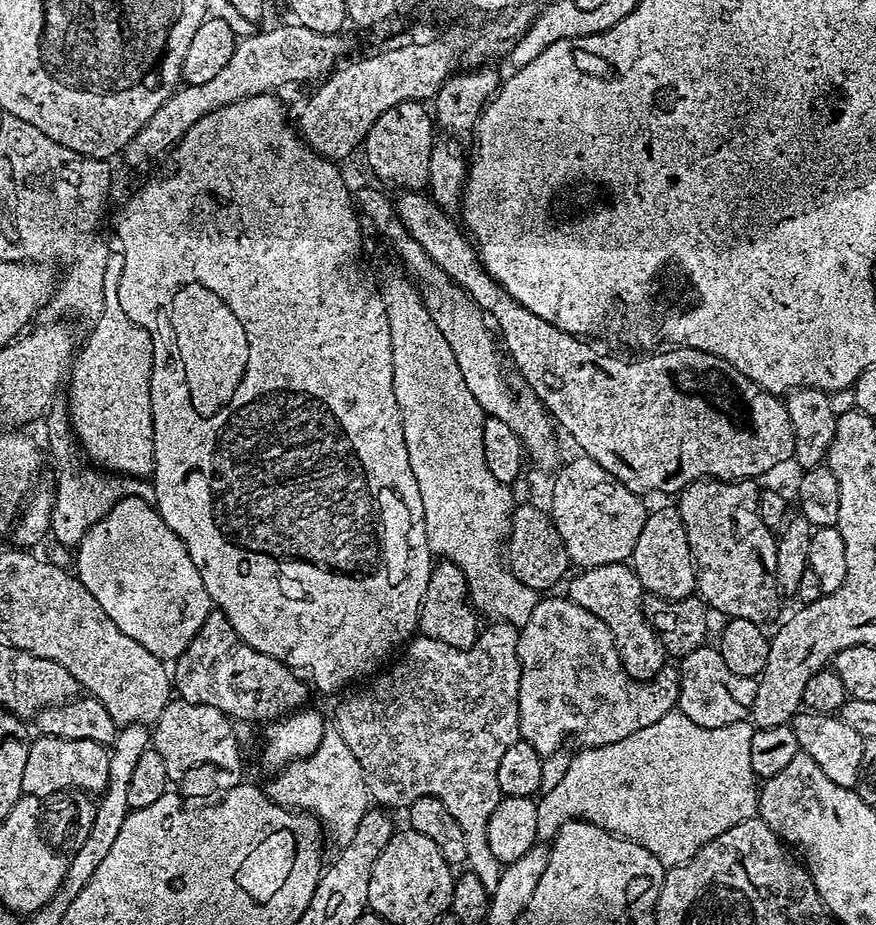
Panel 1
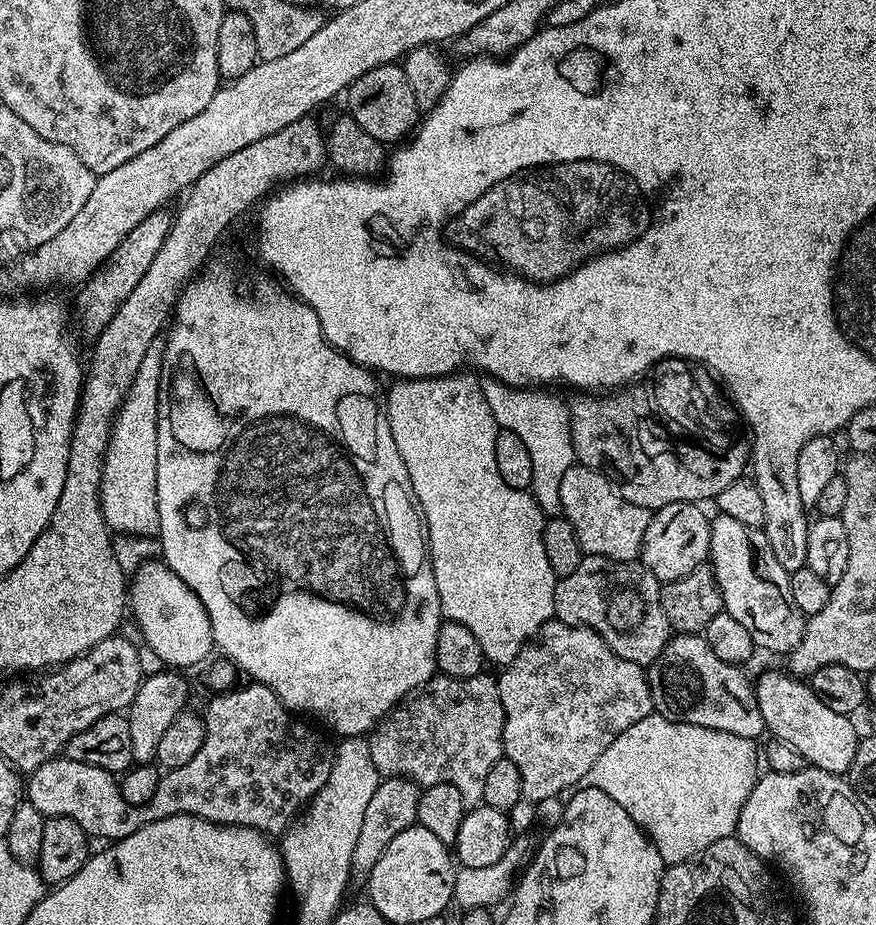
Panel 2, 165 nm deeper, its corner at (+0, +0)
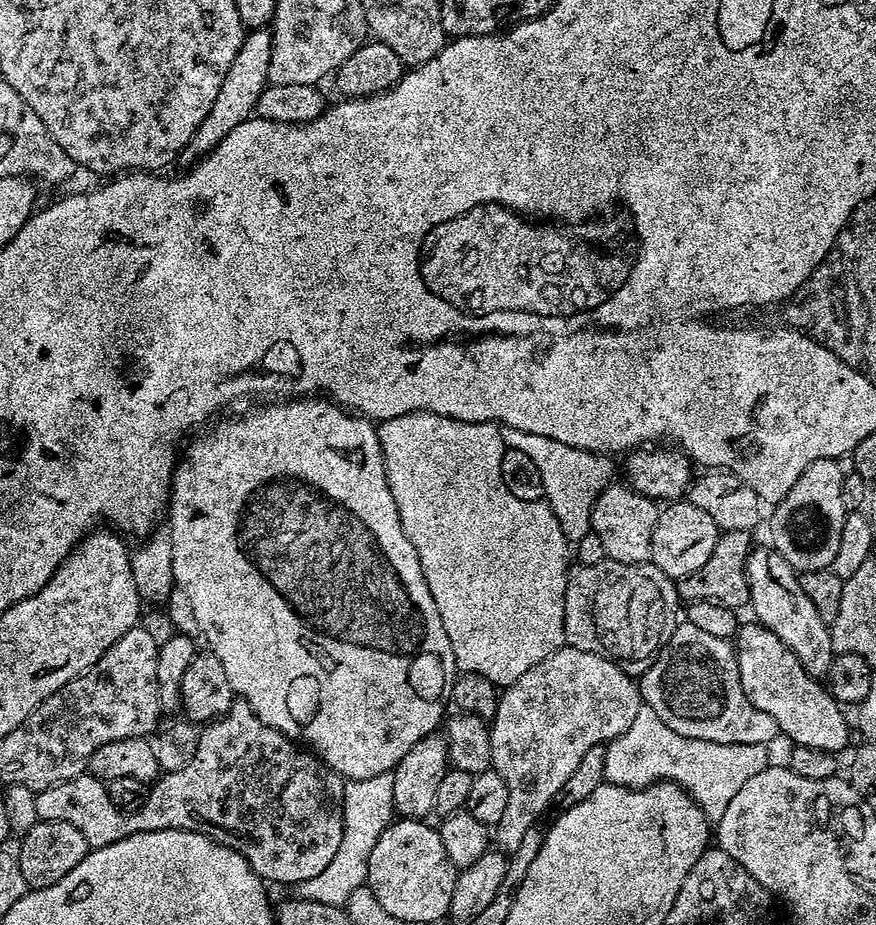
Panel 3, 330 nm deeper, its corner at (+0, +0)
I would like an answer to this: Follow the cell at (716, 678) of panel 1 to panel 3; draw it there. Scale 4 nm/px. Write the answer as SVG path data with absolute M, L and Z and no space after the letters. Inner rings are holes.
M689 627L687 631L676 632L673 636L671 633L652 665L639 677L638 687L643 703L654 710L654 714L658 714L658 718L662 718L670 730L686 738L723 744L764 744L766 738L760 727L766 724L766 717L748 701L748 695L742 690L735 647L729 641L714 638L714 634L706 634L697 628Z

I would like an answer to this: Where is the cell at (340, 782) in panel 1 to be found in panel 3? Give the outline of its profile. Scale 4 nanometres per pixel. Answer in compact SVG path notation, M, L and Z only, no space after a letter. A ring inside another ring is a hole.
M383 772L374 778L350 780L344 786L344 825L342 826L342 842L334 858L330 858L330 866L322 870L306 882L295 885L294 892L299 899L313 900L319 904L347 905L350 894L361 887L368 878L370 850L374 850L374 842L387 830L394 820L394 778L392 772Z

